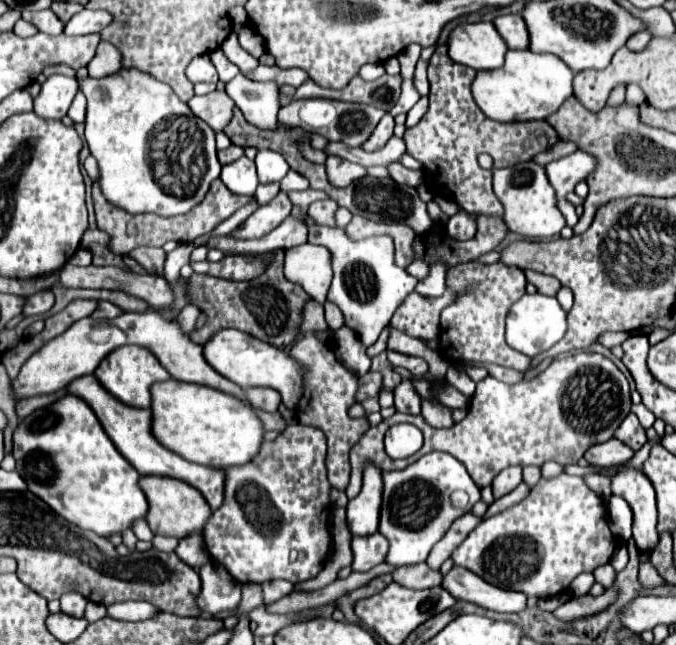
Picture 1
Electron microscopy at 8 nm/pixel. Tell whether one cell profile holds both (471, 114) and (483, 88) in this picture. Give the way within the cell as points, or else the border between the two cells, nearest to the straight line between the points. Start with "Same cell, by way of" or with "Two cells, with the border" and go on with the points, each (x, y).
Two cells, with the border (477, 71), (476, 78), (472, 82), (472, 96), (478, 108), (488, 118), (498, 122), (547, 120)

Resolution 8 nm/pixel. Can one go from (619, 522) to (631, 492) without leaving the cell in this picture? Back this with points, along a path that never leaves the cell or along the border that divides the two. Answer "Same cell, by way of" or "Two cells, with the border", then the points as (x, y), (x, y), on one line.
Two cells, with the border (613, 495), (621, 496), (630, 505), (630, 508), (632, 508), (632, 512), (634, 515), (633, 537)

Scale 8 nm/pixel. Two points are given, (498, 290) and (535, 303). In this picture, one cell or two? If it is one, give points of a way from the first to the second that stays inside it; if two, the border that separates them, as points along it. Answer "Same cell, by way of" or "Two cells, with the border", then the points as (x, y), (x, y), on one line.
Two cells, with the border (527, 294), (524, 294), (520, 300), (515, 301), (515, 304), (510, 308), (505, 321), (505, 335)

